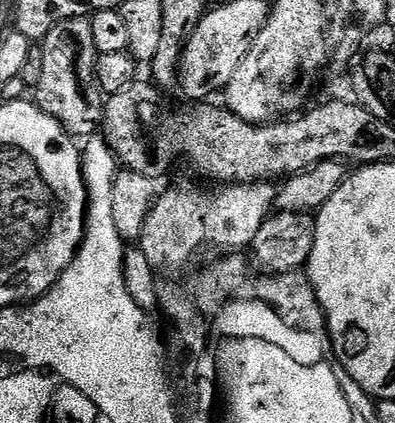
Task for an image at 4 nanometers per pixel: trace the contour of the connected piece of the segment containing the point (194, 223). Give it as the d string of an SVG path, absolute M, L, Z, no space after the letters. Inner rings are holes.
M225 183L213 188L217 189L210 193L205 189L169 189L166 193L164 190L153 202L147 221L143 223L139 248L147 255L147 263L151 263L154 270L181 269L204 245L221 249L217 251L245 251L252 246L259 227L263 227L271 215L278 186L273 183Z

